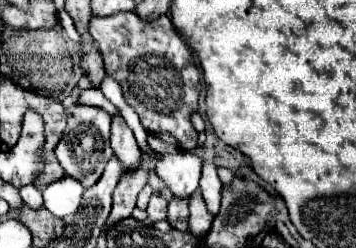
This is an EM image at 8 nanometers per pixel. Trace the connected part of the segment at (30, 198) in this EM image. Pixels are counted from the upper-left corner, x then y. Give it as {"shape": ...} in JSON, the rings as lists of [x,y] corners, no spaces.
{"shape":[[[29,184],[29,186],[21,188],[21,198],[23,198],[23,202],[25,202],[27,206],[33,206],[33,208],[37,208],[37,206],[41,206],[41,204],[43,204],[41,190],[39,190],[37,186],[33,186],[33,184]]]}

